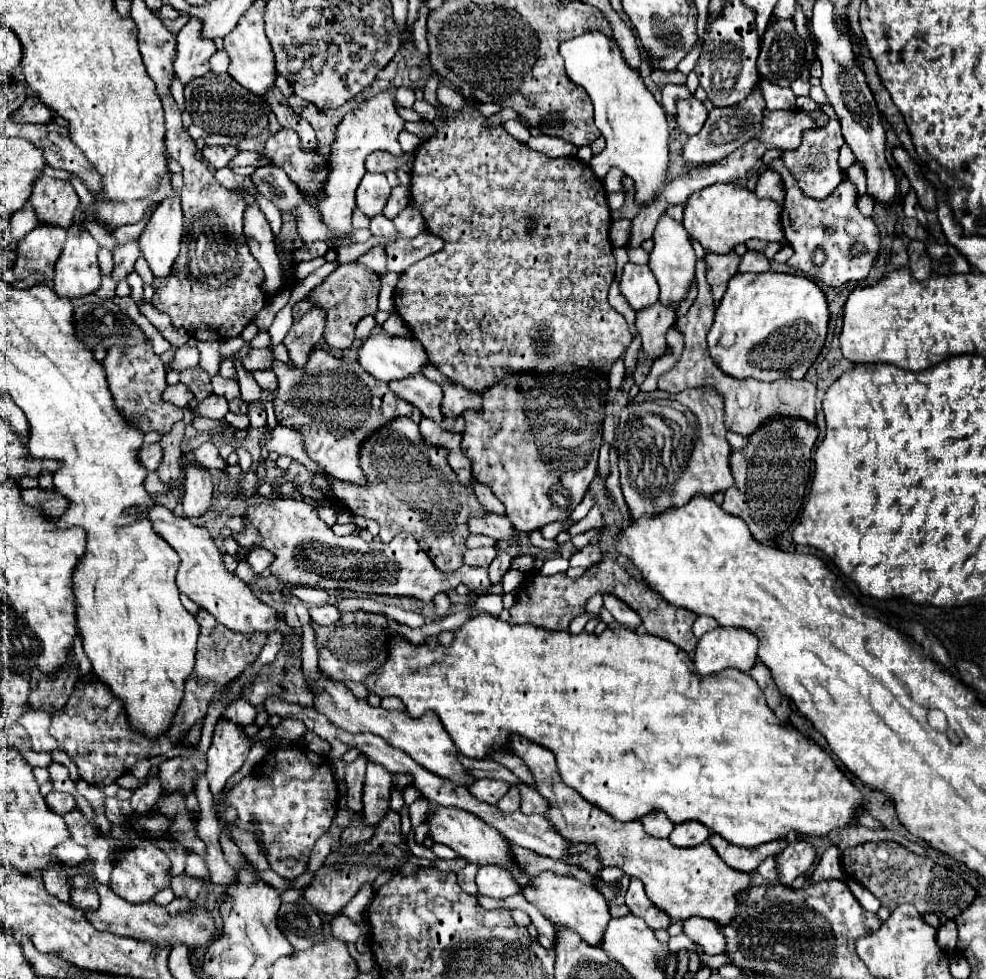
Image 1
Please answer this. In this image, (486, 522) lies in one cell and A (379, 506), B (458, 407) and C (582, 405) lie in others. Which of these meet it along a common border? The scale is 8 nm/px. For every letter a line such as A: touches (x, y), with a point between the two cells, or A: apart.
A: touches (467, 526)
B: apart
C: touches (510, 521)

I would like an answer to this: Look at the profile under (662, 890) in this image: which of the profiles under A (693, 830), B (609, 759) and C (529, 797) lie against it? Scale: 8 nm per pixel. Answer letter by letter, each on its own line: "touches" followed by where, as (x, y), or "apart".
A: touches (685, 846)
B: touches (564, 781)
C: touches (541, 794)

